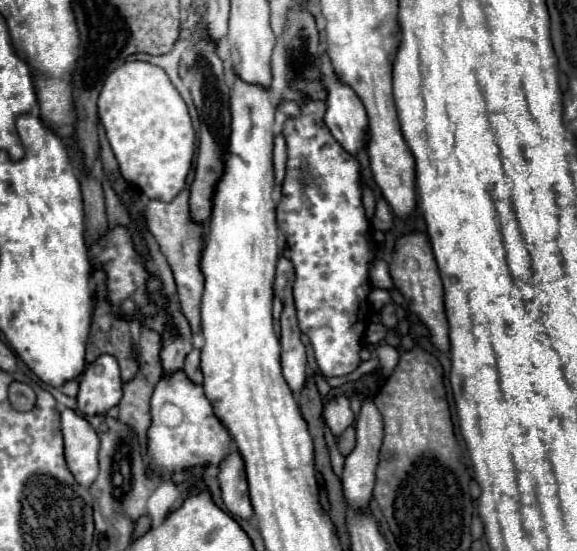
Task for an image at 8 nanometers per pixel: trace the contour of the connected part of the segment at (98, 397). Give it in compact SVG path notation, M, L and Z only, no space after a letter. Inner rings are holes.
M100 356L80 376L78 388L78 410L84 416L104 414L116 406L122 398L120 368L114 356Z

